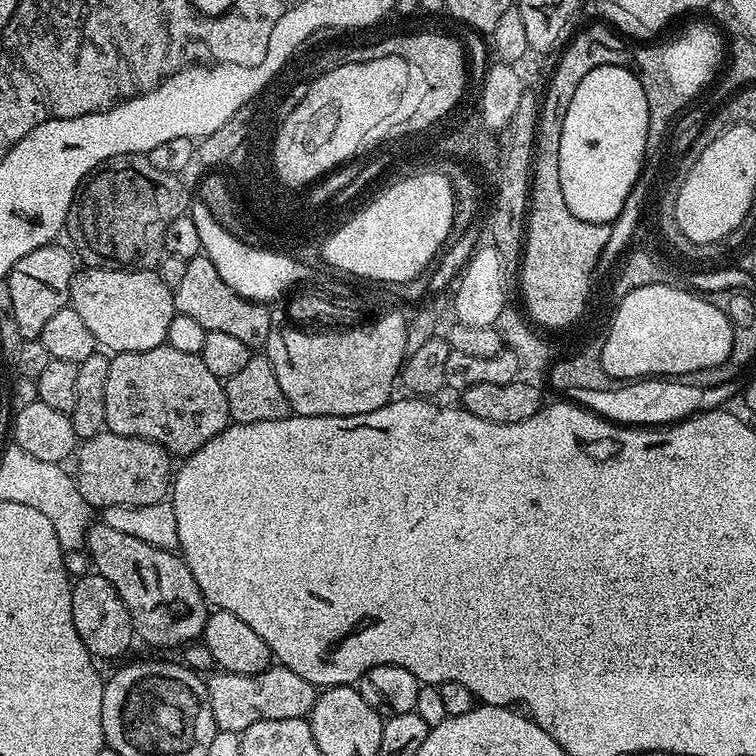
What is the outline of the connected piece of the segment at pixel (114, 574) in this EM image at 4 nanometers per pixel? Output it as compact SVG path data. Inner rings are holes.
M101 522L89 527L87 532L86 551L92 559L95 575L106 578L110 586L118 590L122 602L126 602L126 610L130 610L132 626L137 637L140 636L148 644L156 648L177 648L199 641L204 634L204 627L210 615L210 605L205 600L198 582L194 582L194 574L188 568L184 557L167 548L159 548L131 534L122 534L119 530L110 529Z

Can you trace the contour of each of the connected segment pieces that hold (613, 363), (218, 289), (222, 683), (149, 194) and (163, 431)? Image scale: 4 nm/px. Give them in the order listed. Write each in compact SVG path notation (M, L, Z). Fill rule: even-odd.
M671 283L642 286L622 298L608 326L605 346L602 348L602 370L614 379L632 382L637 378L684 378L687 372L700 372L703 368L716 368L728 364L732 354L732 327L703 295L684 288L671 288Z
M203 254L187 260L188 265L182 282L174 289L172 297L176 303L177 312L195 318L208 332L230 334L246 342L253 350L265 347L270 338L270 308L267 303L248 300L240 296L226 282L222 282L222 274L214 267L214 262Z
M274 664L262 674L256 675L234 675L233 672L220 670L209 675L206 683L208 694L212 697L214 722L224 734L239 734L260 721L305 719L312 711L318 695L314 684L281 664Z
M134 152L111 156L105 164L93 168L84 183L76 189L76 197L72 199L68 211L66 236L72 239L71 247L78 253L79 259L89 268L155 269L166 255L164 239L170 222L185 215L190 208L190 195L180 179L179 175L150 166L147 155Z
M165 342L154 350L117 352L109 359L106 374L107 431L146 438L163 446L173 457L187 458L202 446L206 446L206 442L210 442L210 438L217 436L229 423L224 381L219 380L206 367L206 362L202 362L200 355L182 354L182 350L174 350L174 346Z

